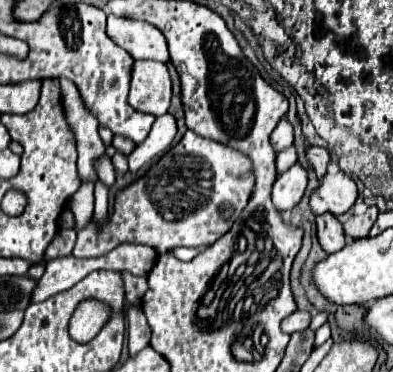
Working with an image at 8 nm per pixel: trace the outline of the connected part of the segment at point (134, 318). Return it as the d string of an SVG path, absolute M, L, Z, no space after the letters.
M128 305L122 309L122 313L128 317L128 347L130 355L134 355L150 343L150 327L140 305Z

